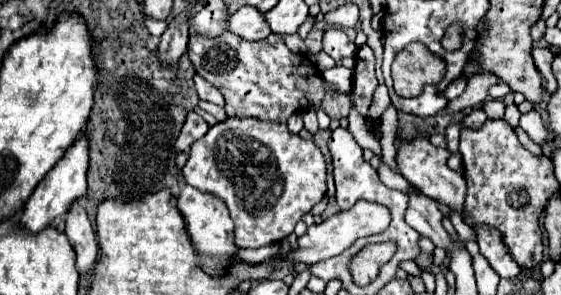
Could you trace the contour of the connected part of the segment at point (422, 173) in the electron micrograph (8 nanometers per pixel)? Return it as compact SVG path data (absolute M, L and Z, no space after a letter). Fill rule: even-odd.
M417 137L411 141L403 141L397 149L397 165L401 175L417 189L421 189L423 195L433 197L435 201L459 211L463 215L463 203L465 203L465 193L467 193L467 185L465 185L465 177L461 173L455 173L447 167L447 159L449 159L449 151L441 149L441 147L433 147L429 143L427 137Z

